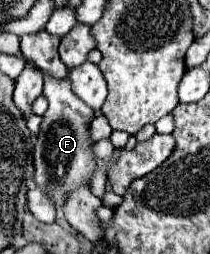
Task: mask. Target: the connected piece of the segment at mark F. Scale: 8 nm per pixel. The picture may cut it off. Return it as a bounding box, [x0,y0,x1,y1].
[34,72,94,206]

